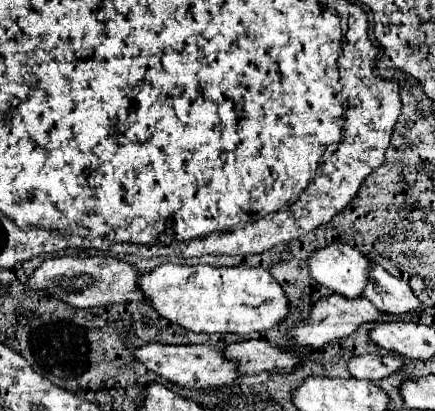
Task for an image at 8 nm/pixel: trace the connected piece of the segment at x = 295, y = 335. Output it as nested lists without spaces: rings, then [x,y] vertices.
[[[331,294],[327,298],[321,298],[313,310],[307,322],[297,322],[287,334],[291,338],[291,342],[299,344],[299,346],[311,346],[311,348],[321,348],[329,342],[337,342],[341,338],[347,338],[349,334],[353,334],[361,324],[365,322],[377,322],[381,318],[381,312],[367,300],[367,298],[343,298],[339,294]]]

